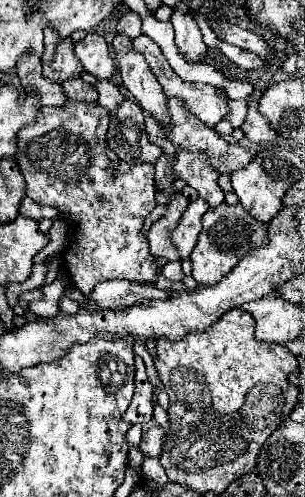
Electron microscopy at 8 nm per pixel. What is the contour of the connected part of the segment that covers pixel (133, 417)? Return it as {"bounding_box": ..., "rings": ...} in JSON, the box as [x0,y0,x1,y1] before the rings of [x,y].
{"bounding_box":[123,355,153,425],"rings":[[[135,355],[135,395],[127,407],[127,411],[123,413],[123,421],[127,421],[129,425],[135,423],[147,423],[153,417],[153,403],[151,403],[151,393],[153,393],[153,385],[147,379],[145,373],[145,363],[139,355]]]}

